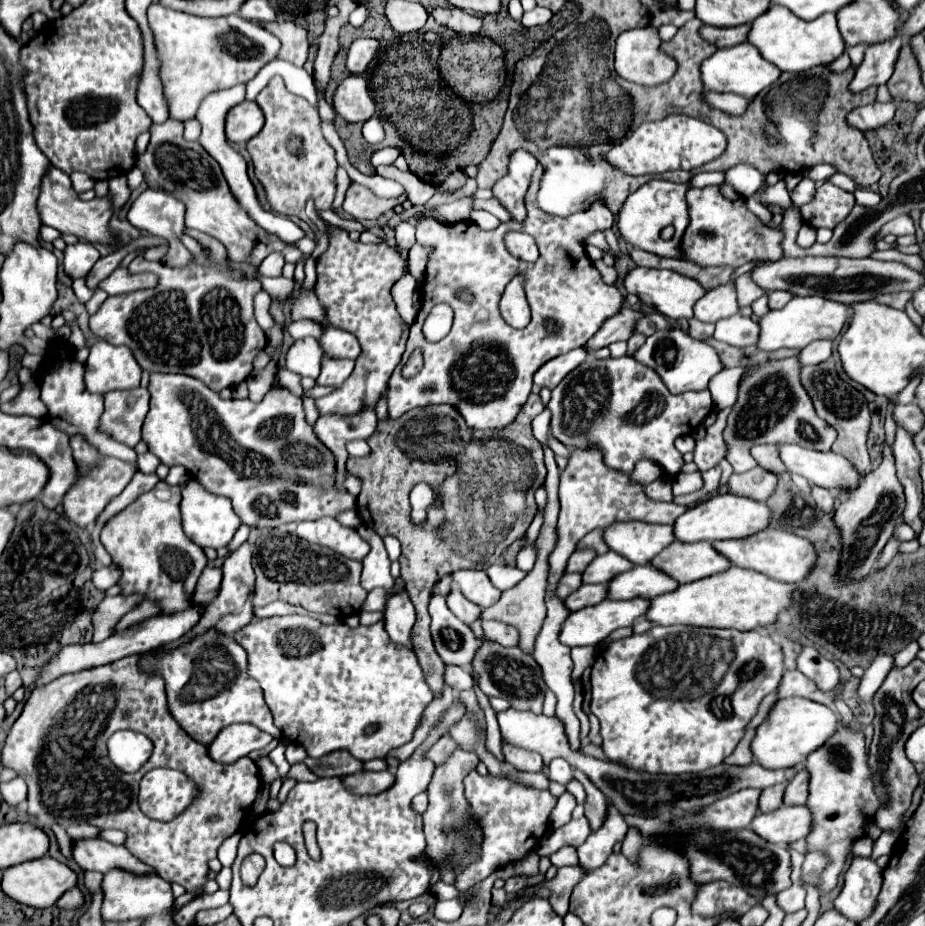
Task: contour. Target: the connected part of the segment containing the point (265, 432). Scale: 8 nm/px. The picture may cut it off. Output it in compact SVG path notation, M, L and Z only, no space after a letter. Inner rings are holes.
M150 374L150 384L148 384L148 392L150 392L150 412L144 420L144 426L142 426L142 440L148 444L148 450L160 458L162 464L166 464L168 468L170 466L184 466L196 480L200 480L200 484L212 492L212 494L218 494L218 496L226 496L232 500L232 508L234 512L238 514L238 518L242 520L242 524L246 526L254 526L254 528L266 528L268 526L268 514L270 510L276 510L276 516L282 520L282 522L302 522L302 520L316 520L316 518L322 518L322 516L334 516L342 510L348 510L348 508L354 508L356 506L356 498L350 496L348 492L336 492L334 490L334 484L332 484L332 478L334 478L334 456L332 452L318 442L318 438L314 436L314 430L312 426L304 420L304 412L302 412L302 400L294 394L290 394L286 388L280 388L280 386L272 386L266 396L260 400L260 402L252 402L252 400L232 400L232 398L220 398L220 394L212 392L204 382L192 378L192 376L186 376L186 374Z

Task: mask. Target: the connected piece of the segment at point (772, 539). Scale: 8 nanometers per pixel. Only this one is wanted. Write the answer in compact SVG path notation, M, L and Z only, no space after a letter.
M766 528L764 532L758 532L756 536L748 536L744 540L712 542L712 546L732 566L752 568L752 570L756 570L760 574L768 574L772 580L780 580L780 582L798 582L798 580L806 578L806 574L812 568L814 558L816 558L814 546L808 540L794 536L790 532L784 532L784 530L772 530L772 528Z

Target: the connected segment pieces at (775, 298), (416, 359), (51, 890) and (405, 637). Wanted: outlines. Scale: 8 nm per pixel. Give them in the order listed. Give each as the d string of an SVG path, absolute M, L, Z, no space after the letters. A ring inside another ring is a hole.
M776 290L776 292L770 292L768 300L770 300L770 308L782 308L788 300L792 300L792 292L784 292L784 290Z
M416 350L416 352L412 354L412 358L406 362L406 366L402 368L402 374L404 374L404 376L414 376L420 368L422 368L422 356L420 356L420 352Z
M42 856L36 860L28 860L24 864L16 864L10 866L2 872L2 892L6 896L10 896L12 900L32 906L32 908L48 908L54 906L56 900L70 890L72 886L76 886L76 874L62 862L50 858L50 856Z
M394 594L388 600L384 620L386 620L386 632L388 632L390 640L394 644L412 648L410 630L414 626L416 616L414 616L414 606L412 606L408 594Z

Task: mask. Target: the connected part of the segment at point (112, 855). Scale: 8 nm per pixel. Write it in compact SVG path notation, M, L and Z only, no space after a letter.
M100 838L74 840L74 860L84 870L110 872L112 868L124 868L128 872L136 872L140 876L156 874L154 868L148 868L144 862L136 860L122 844L112 844Z

